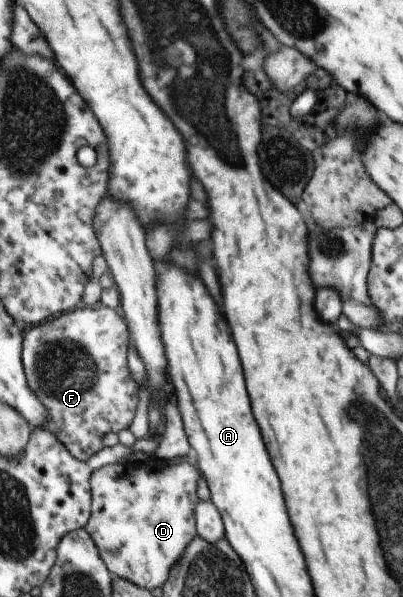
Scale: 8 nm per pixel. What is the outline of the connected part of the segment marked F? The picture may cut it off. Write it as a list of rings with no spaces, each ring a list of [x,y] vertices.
[[[82,305],[70,313],[31,326],[22,337],[21,361],[26,361],[25,377],[30,377],[30,385],[34,385],[34,389],[42,393],[42,401],[50,405],[47,424],[51,432],[78,461],[86,461],[100,452],[106,433],[118,433],[133,423],[140,384],[132,381],[126,371],[126,339],[124,321],[109,307],[97,305]]]

